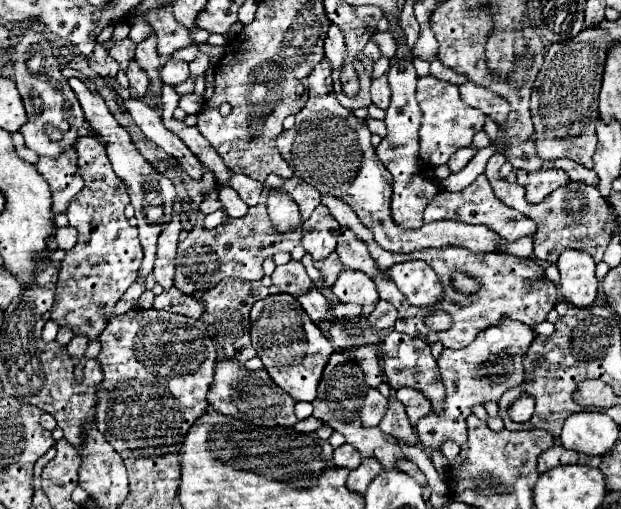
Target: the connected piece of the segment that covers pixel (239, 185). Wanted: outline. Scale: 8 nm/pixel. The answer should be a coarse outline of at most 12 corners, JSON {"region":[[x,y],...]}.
{"region":[[244,174],[230,176],[230,186],[256,206],[264,186]]}

